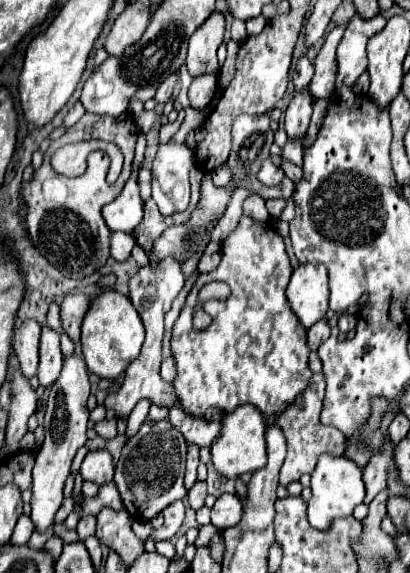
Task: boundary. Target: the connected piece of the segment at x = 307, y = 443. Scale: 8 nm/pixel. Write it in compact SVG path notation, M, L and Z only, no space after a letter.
M315 373L303 393L297 395L297 399L277 415L277 425L283 427L283 433L287 437L287 459L281 467L281 485L289 485L291 481L297 481L303 473L313 473L313 465L317 463L319 455L329 451L333 455L345 453L345 435L337 431L335 427L327 427L319 421L319 413L323 407L323 395L325 395L325 381L321 373Z

